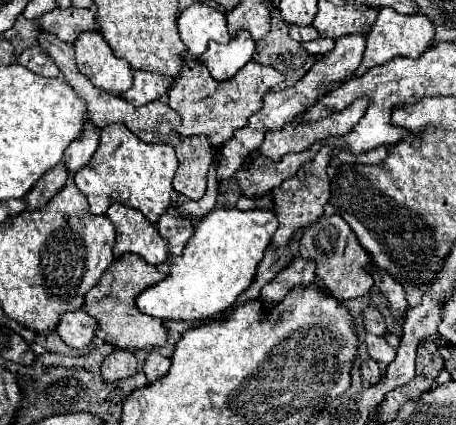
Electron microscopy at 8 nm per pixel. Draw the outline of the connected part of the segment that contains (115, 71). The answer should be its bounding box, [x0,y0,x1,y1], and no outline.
[76,32,132,94]

